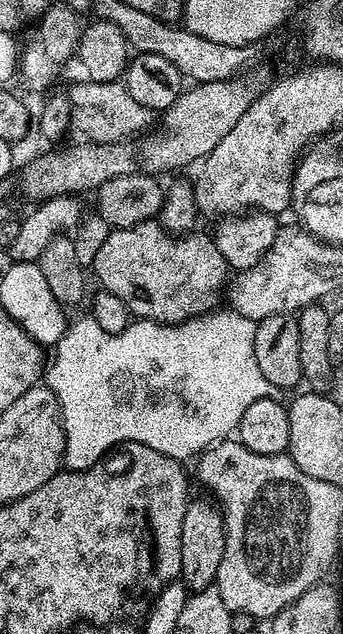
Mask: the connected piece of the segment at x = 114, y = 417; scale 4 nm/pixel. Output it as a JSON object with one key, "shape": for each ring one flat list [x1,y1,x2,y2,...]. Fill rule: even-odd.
{"shape":[[220,308,215,312,198,314,195,318,187,318,176,326,167,326,165,322,145,322,143,320,129,321,128,327,122,332,111,334,102,332,98,320,91,316,84,316,69,323,68,331,62,336,62,340,56,343,54,353,46,366,46,385,54,392,56,403,60,405,60,422,64,425,64,466,69,470,85,470,90,468,98,459,104,457,110,450,116,449,124,442,137,442,146,444,146,448,154,448,154,452,162,452,166,456,177,460,184,458,195,459,204,453,209,446,215,446,217,442,223,442,229,437,228,434,239,427,246,408,254,404,254,400,273,397,274,387,266,376,258,368,258,360,254,360,254,332,256,323,246,316,237,314,228,308]]}

